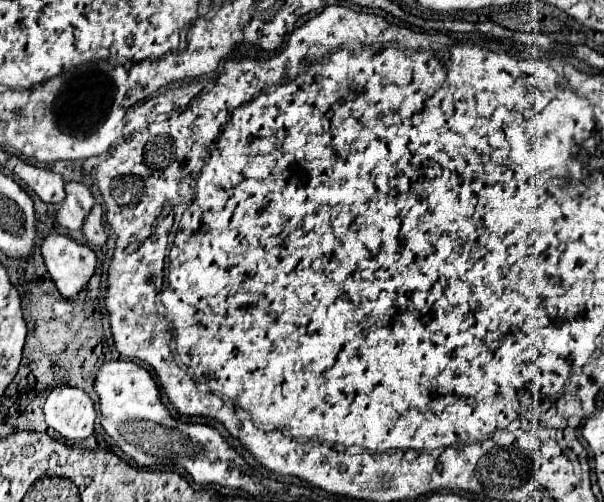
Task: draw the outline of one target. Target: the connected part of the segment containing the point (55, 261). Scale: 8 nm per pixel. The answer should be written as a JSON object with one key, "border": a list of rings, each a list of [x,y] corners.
{"border":[[[49,233],[41,241],[41,255],[47,261],[47,271],[63,297],[77,295],[91,279],[97,259],[95,253],[75,239]]]}

